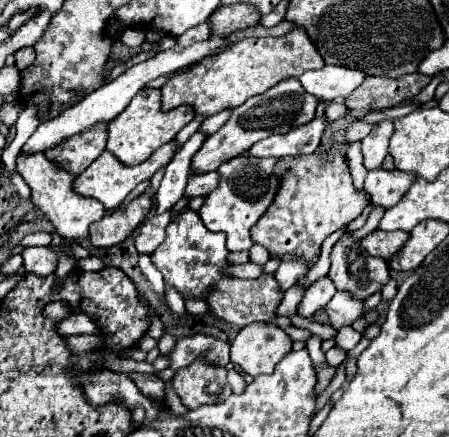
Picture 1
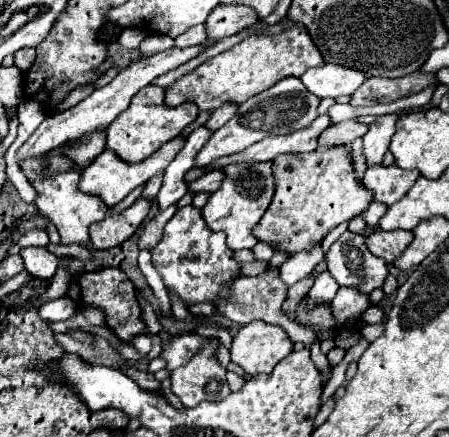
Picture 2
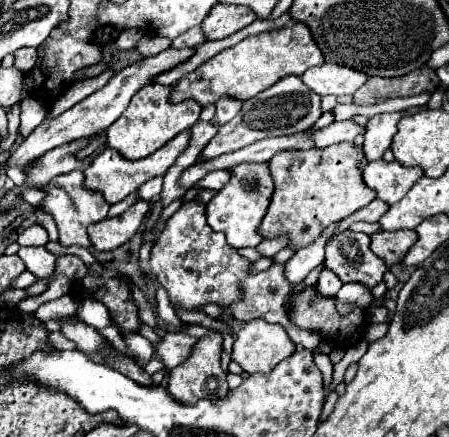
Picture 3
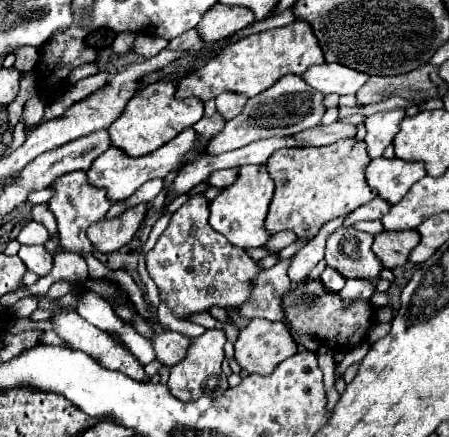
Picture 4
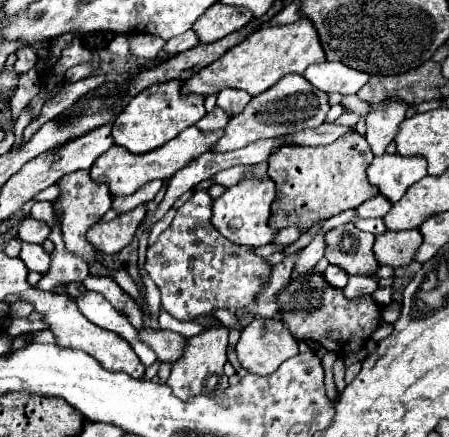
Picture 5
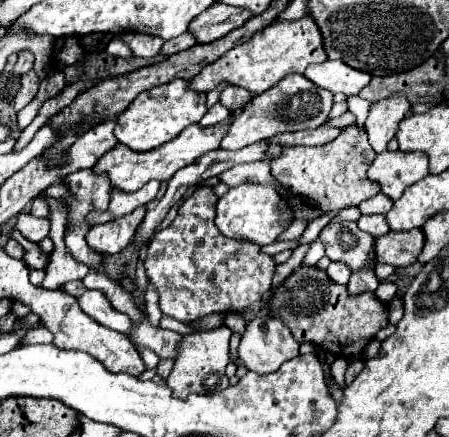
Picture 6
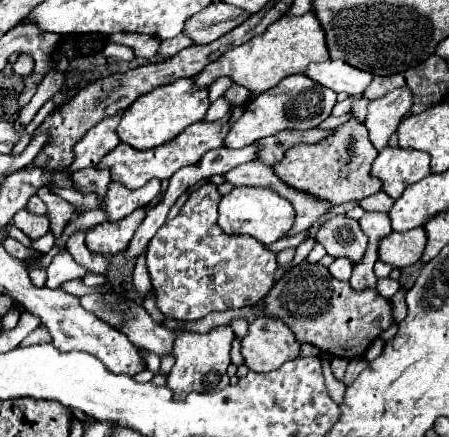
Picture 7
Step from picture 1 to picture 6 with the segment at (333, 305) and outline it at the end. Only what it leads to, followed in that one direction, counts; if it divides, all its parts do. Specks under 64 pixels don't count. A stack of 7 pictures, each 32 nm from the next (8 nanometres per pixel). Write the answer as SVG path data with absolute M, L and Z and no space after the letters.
M374 250L370 252L370 258L368 258L368 262L360 268L360 270L356 270L356 272L352 272L352 276L350 276L350 282L348 282L348 288L352 290L352 294L360 294L360 292L374 292L376 290L376 286L378 286L378 278L374 276L374 260L376 260L376 254L374 254Z

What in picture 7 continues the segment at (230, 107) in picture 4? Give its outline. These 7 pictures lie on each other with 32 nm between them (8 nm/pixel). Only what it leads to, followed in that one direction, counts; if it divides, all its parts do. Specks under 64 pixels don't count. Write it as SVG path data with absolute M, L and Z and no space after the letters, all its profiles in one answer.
M232 84L232 86L230 86L226 92L224 92L224 96L228 96L228 100L230 100L230 104L232 104L232 106L236 106L236 104L242 104L242 102L246 100L248 90L246 90L244 86Z

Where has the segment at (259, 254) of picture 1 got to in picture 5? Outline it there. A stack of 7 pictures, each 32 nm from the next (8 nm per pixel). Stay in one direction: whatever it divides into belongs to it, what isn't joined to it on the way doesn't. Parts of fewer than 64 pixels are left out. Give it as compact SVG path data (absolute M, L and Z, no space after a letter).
M288 226L288 228L284 228L284 230L280 230L276 234L276 242L274 244L292 244L298 238L300 238L300 230L296 226Z

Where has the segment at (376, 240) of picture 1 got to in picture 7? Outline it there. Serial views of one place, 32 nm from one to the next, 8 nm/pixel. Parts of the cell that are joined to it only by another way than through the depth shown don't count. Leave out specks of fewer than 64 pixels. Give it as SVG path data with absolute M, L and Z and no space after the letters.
M422 226L412 228L408 232L392 232L380 242L378 260L396 268L412 266L422 258L426 242L428 242L428 234Z

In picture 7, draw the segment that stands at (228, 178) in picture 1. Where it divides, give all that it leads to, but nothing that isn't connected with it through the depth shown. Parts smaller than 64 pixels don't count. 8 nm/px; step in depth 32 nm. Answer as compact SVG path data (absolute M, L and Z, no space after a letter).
M250 186L234 188L230 194L226 194L220 202L218 214L220 214L218 224L226 234L248 234L260 240L262 244L272 244L284 238L296 220L296 212L288 200L280 198L270 188L250 188Z

